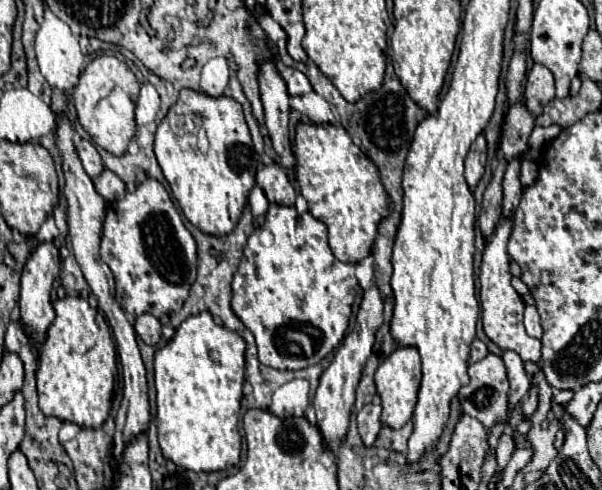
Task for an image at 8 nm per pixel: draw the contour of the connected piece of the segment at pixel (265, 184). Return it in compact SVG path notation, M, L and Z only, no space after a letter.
M269 164L263 166L257 172L257 184L263 188L267 200L271 204L281 204L281 206L295 206L295 186L287 178L287 174L281 170L279 164Z

